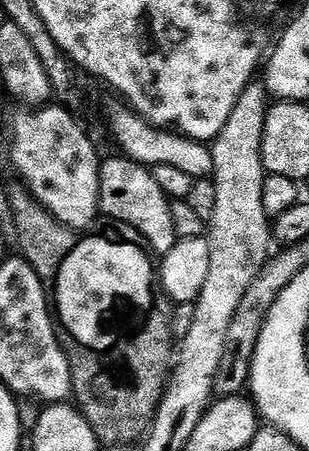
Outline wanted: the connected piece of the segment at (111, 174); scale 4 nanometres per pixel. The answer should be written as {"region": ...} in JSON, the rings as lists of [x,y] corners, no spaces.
{"region":[[[116,155],[99,166],[99,207],[104,218],[121,220],[135,227],[149,241],[150,252],[162,255],[173,251],[176,243],[173,227],[172,198],[161,191],[154,172],[146,165],[138,165],[129,157]]]}

